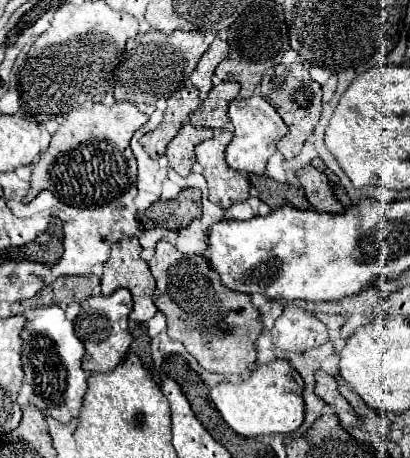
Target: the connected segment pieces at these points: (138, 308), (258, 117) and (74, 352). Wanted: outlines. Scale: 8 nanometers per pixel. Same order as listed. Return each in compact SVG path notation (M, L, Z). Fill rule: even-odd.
M126 237L126 239L112 245L110 259L104 263L104 273L102 273L100 285L102 285L102 295L112 295L120 287L124 287L132 293L134 307L130 311L130 321L148 321L154 317L156 305L152 303L152 295L154 295L156 283L154 283L154 277L148 269L148 263L140 257L140 243L136 237Z
M252 95L248 99L234 99L230 103L228 115L234 125L234 139L226 147L228 167L242 175L248 175L248 173L264 175L266 163L274 155L278 141L288 133L286 123L276 113L276 109L272 105L268 105L268 101L264 101L260 95Z
M58 305L28 309L24 313L26 327L22 331L22 363L26 381L32 385L34 393L44 399L48 413L60 421L70 423L80 413L86 395L86 373L82 369L84 345L74 335L72 321L66 319L64 309Z

